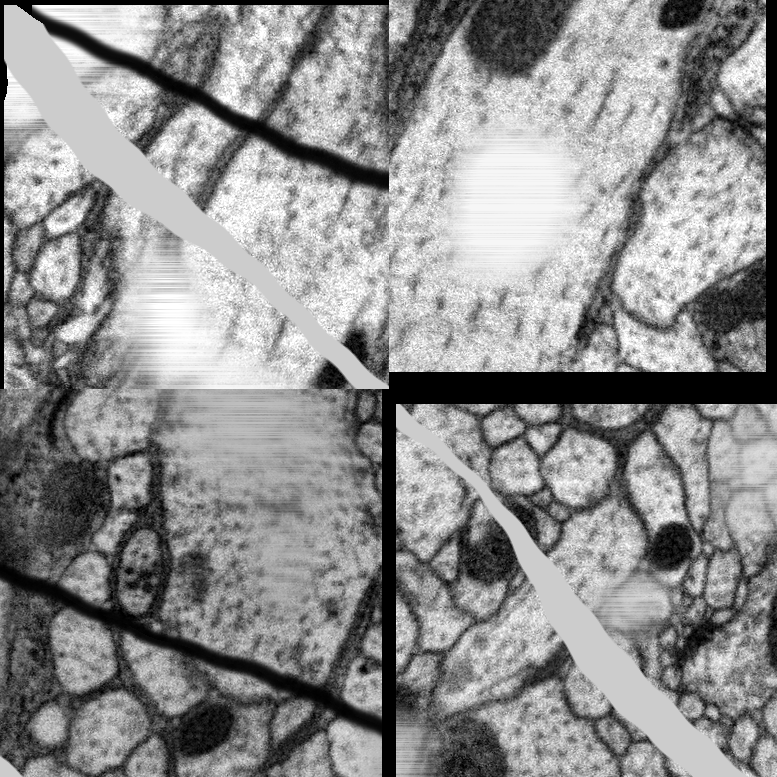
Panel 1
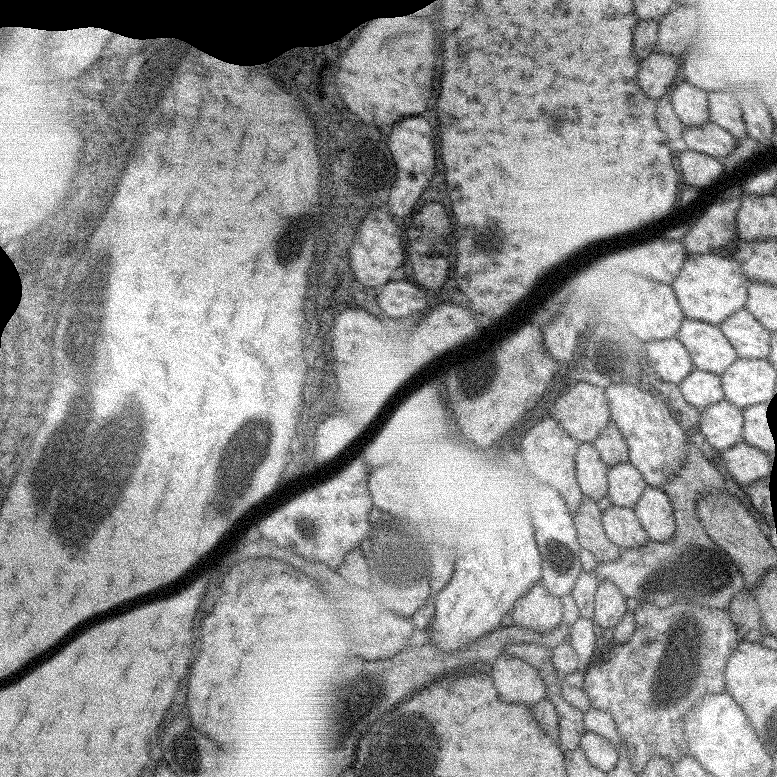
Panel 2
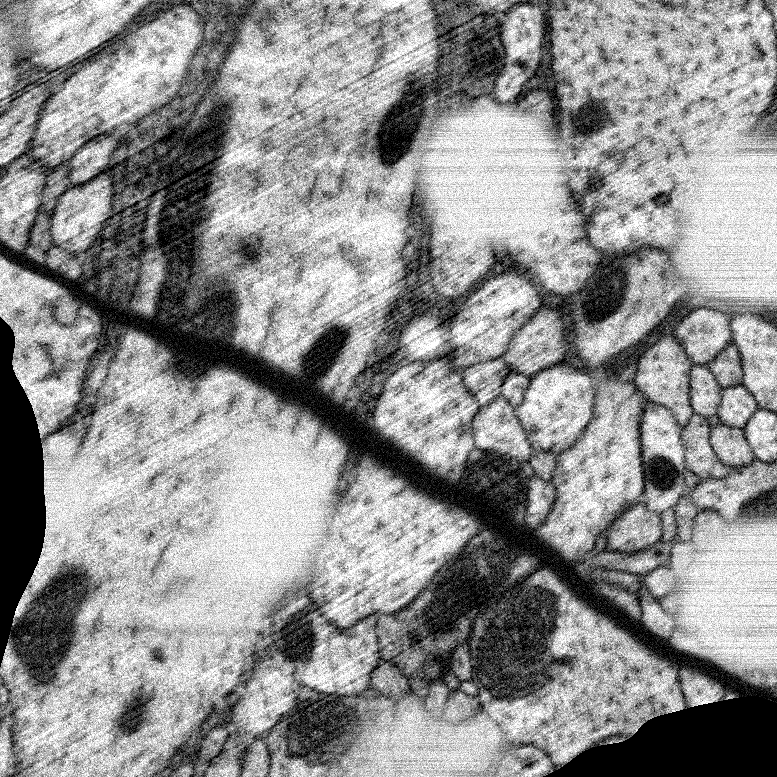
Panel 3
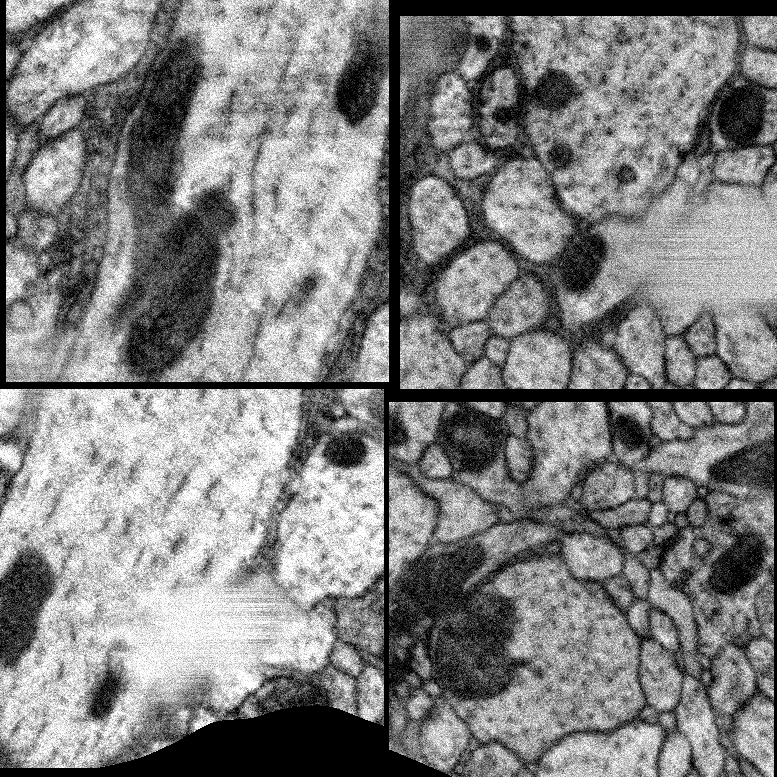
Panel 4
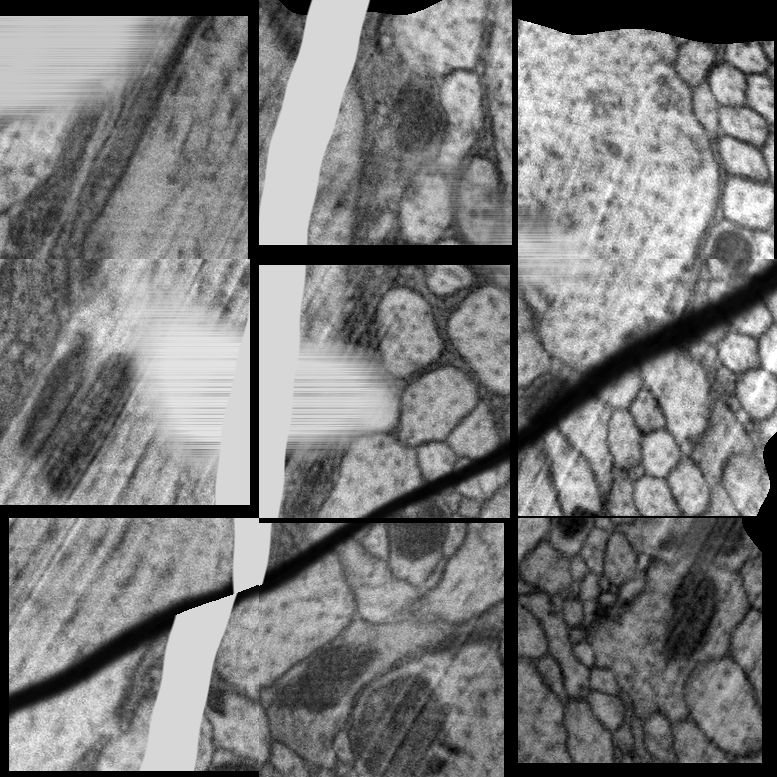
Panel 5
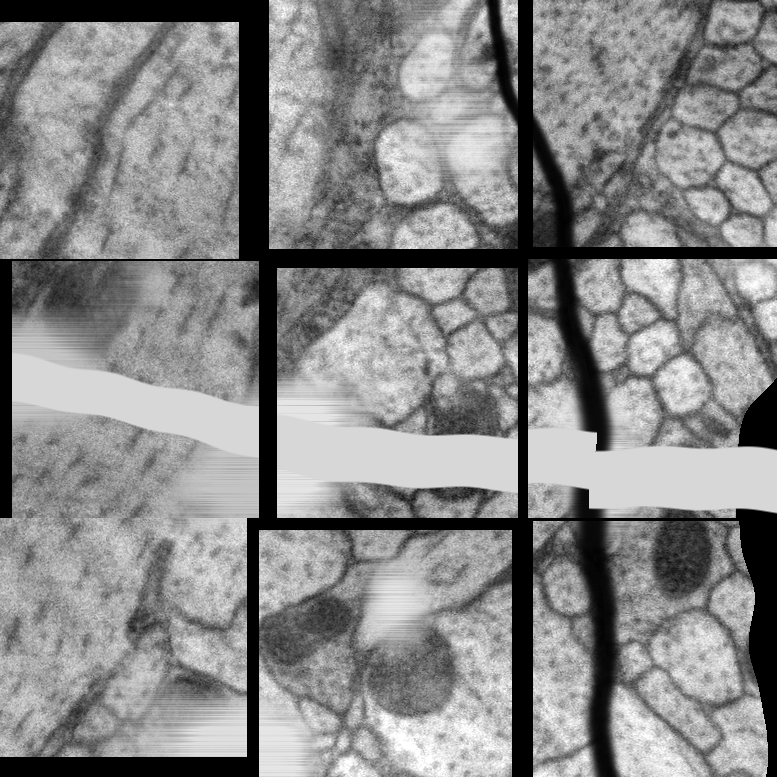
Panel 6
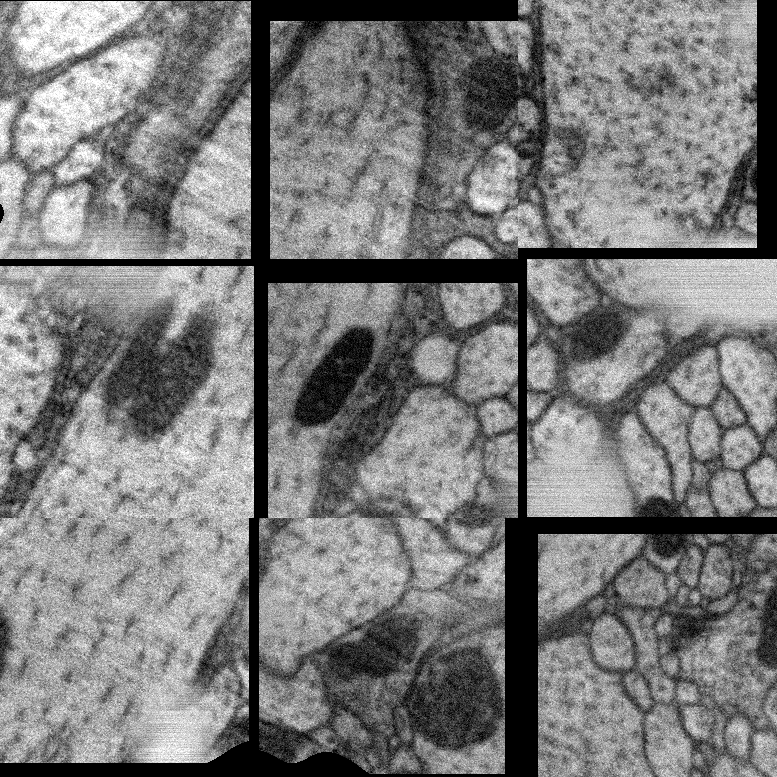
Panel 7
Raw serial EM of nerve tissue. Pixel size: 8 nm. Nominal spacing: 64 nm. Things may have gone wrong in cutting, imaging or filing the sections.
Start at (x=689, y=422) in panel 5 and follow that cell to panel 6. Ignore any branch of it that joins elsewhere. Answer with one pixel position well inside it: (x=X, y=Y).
(x=650, y=266)

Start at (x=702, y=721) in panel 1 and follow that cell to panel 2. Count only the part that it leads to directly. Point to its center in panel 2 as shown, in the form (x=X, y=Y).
(x=602, y=752)

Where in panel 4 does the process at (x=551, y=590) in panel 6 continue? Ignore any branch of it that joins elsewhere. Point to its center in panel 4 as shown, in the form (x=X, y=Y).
(x=594, y=557)

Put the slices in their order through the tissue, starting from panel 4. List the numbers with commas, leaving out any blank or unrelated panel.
4, 3, 2, 5, 7, 1, 6

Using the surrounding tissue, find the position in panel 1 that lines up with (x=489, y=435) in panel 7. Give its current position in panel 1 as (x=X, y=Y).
(x=495, y=442)

